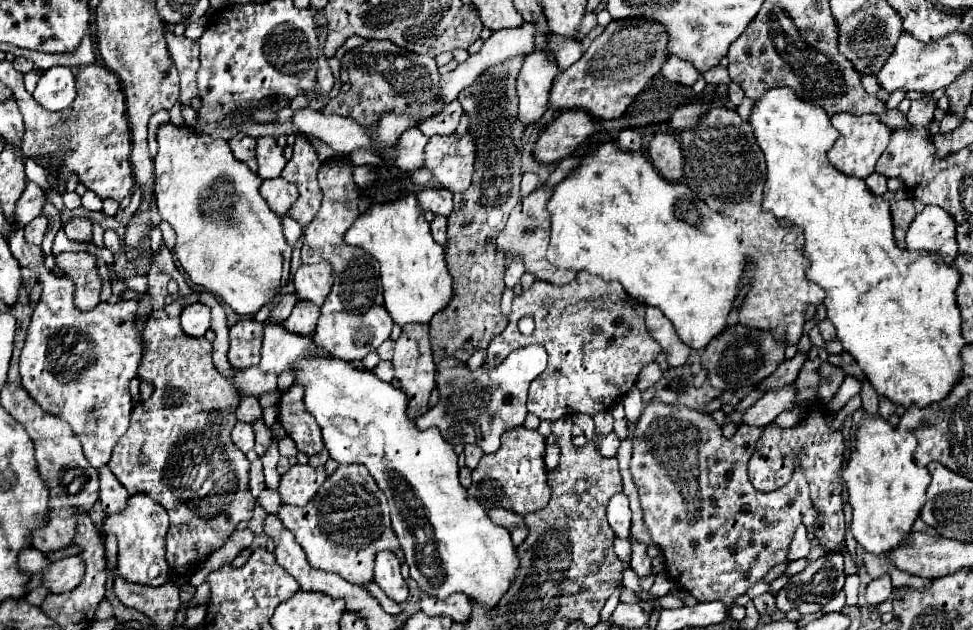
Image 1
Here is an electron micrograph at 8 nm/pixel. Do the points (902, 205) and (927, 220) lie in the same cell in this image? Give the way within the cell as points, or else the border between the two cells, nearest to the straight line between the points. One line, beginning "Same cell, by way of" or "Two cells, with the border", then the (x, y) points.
Two cells, with the border (906, 249), (907, 232), (909, 231), (909, 228), (911, 227), (911, 224), (913, 223), (913, 220), (915, 220), (916, 215), (918, 213)

